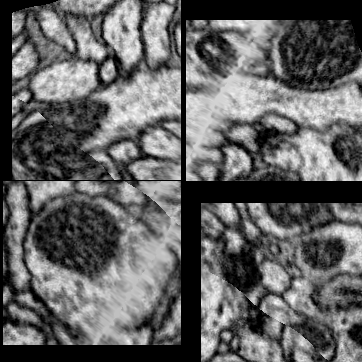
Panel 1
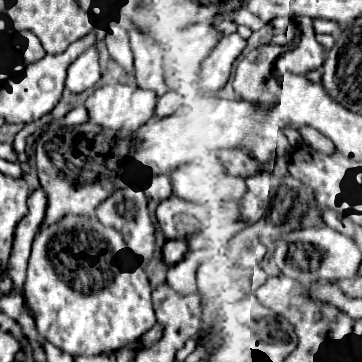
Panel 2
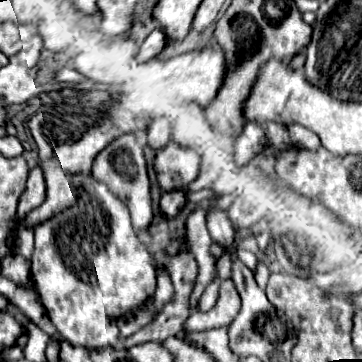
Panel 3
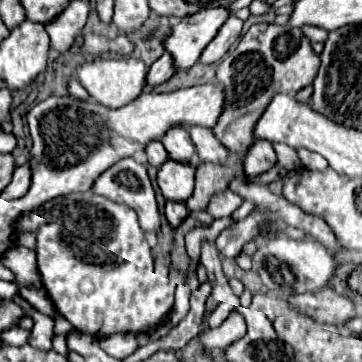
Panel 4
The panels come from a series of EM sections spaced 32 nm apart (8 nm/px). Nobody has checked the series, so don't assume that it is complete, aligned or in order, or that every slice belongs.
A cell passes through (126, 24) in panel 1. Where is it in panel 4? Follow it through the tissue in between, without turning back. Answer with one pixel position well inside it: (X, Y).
(186, 42)

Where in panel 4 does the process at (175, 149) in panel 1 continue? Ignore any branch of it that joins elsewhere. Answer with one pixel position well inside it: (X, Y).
(180, 148)

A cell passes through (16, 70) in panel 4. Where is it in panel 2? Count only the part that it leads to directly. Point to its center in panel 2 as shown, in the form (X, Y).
(27, 97)

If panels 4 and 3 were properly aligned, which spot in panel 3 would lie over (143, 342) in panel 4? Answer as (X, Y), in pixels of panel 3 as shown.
(127, 329)

